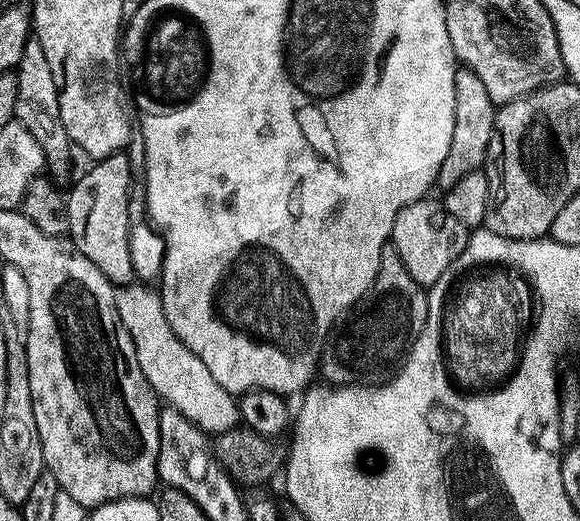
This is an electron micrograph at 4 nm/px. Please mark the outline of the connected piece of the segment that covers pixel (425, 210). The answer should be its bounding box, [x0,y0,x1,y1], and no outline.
[391,197,470,289]

